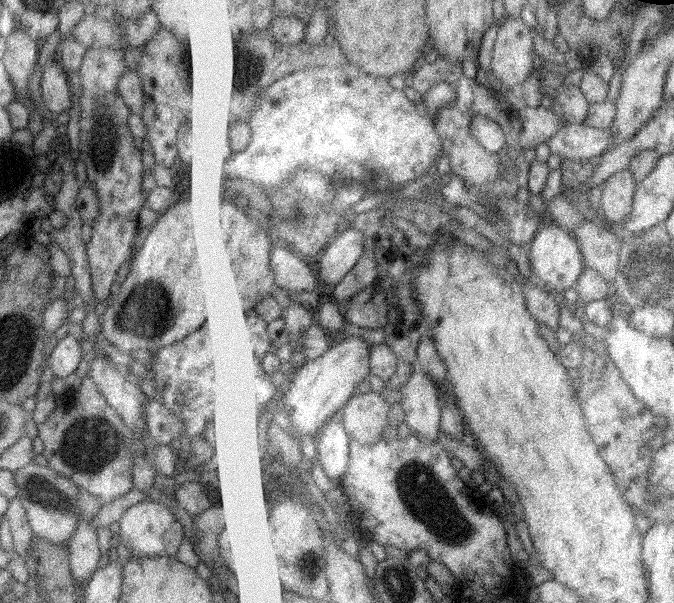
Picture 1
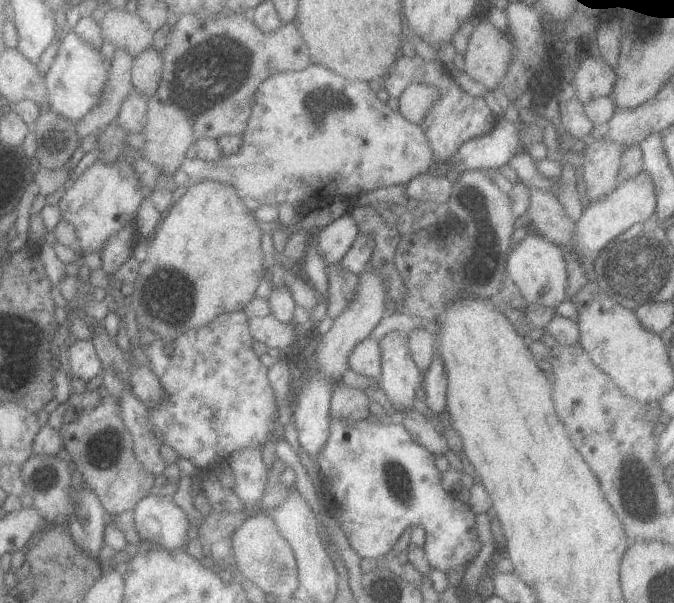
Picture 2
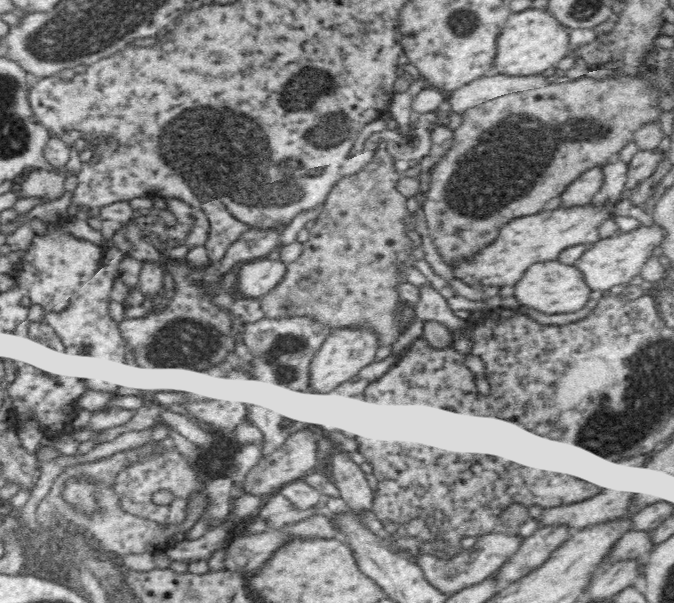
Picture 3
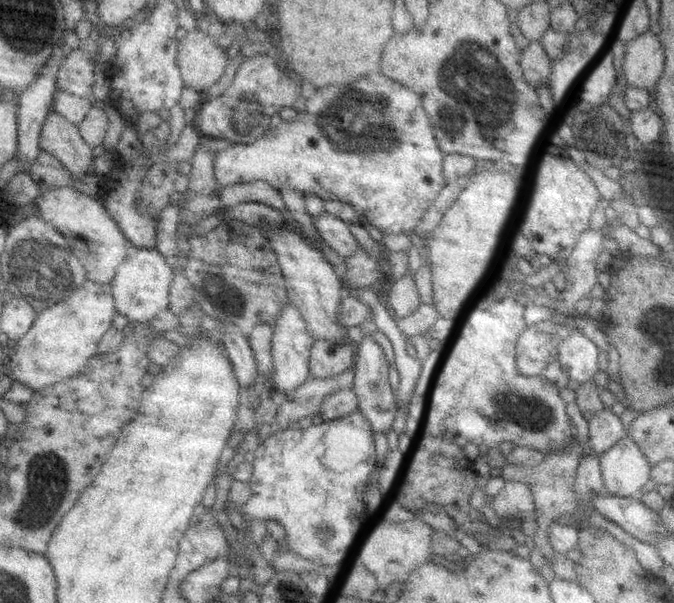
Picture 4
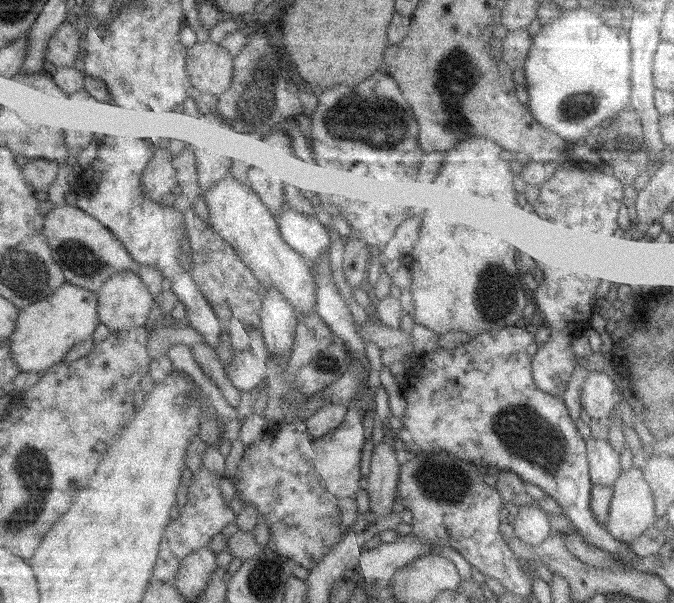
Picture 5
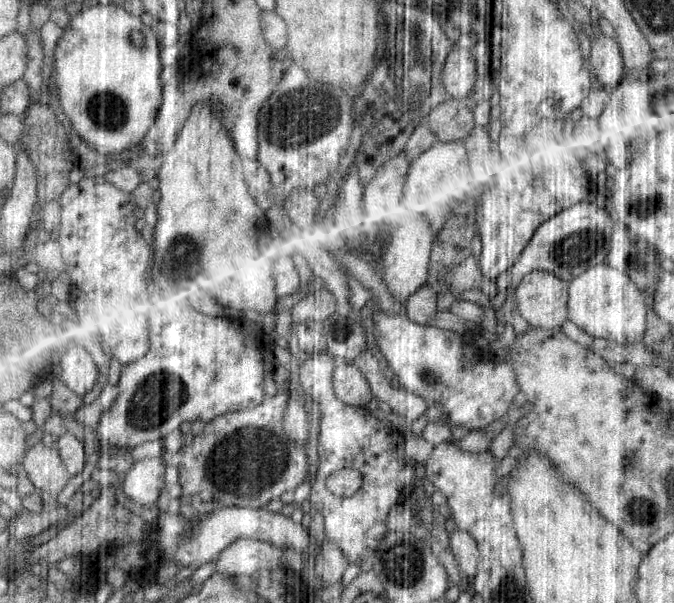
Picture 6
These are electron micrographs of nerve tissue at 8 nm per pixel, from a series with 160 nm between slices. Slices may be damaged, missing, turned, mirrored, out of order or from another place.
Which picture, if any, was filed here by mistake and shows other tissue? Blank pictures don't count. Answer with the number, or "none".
3

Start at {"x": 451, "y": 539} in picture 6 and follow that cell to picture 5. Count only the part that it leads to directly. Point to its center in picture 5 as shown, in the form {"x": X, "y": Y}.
{"x": 197, "y": 569}

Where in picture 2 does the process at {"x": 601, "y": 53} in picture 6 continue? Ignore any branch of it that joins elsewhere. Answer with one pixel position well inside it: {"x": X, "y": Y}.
{"x": 594, "y": 79}

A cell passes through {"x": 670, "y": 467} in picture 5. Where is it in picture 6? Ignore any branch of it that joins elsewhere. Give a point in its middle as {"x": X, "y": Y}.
{"x": 3, "y": 443}

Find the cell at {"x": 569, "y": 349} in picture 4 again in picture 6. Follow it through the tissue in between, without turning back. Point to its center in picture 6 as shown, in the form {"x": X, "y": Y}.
{"x": 79, "y": 374}

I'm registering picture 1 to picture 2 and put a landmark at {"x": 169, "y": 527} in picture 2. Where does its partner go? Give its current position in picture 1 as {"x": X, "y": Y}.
{"x": 152, "y": 528}

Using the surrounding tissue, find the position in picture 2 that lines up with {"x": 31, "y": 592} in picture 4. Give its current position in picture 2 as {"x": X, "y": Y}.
{"x": 648, "y": 589}

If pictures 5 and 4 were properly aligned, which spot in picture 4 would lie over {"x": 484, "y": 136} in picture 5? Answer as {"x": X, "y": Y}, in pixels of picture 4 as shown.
{"x": 498, "y": 147}

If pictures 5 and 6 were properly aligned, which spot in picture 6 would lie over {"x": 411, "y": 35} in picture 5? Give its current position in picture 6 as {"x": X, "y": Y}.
{"x": 264, "y": 30}

